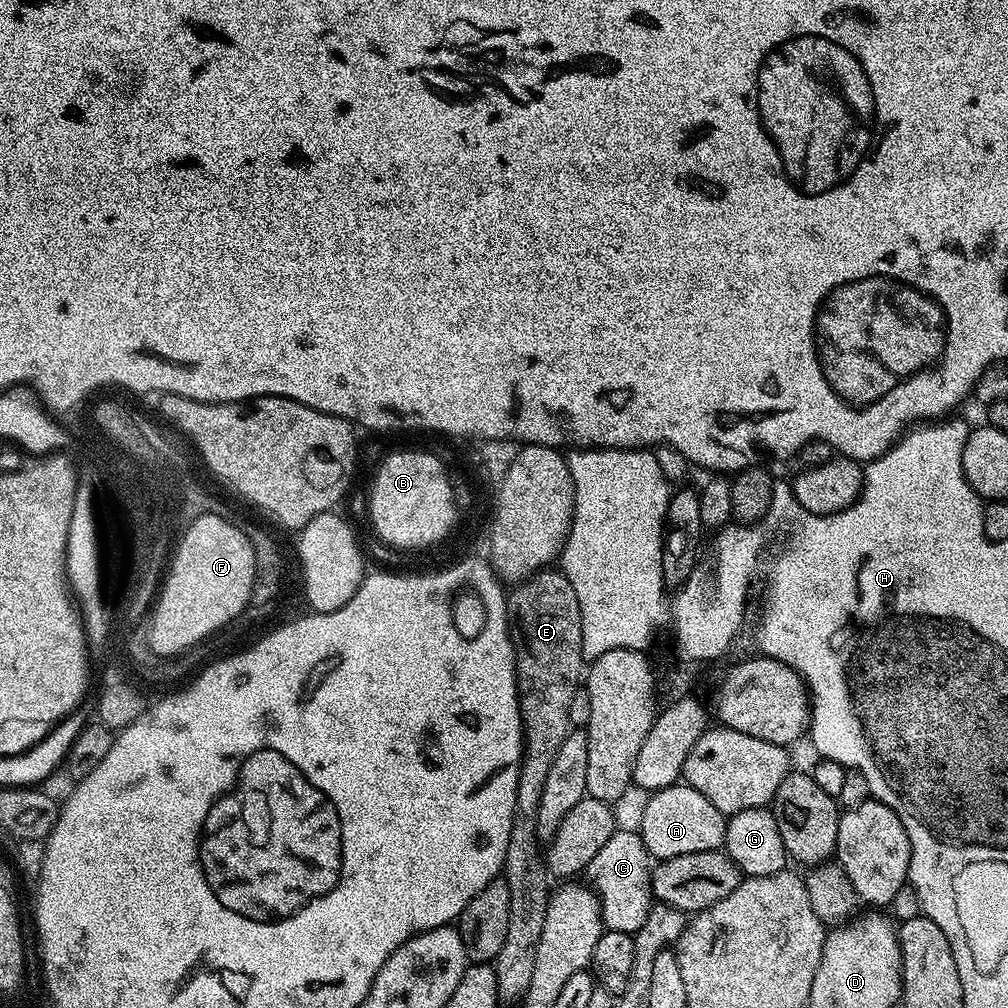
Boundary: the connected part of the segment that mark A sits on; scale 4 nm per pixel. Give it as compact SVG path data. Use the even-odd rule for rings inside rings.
M677 782L661 788L647 797L648 805L640 816L638 831L649 857L657 861L669 860L678 854L694 854L717 850L724 843L726 817L698 790L689 784Z

